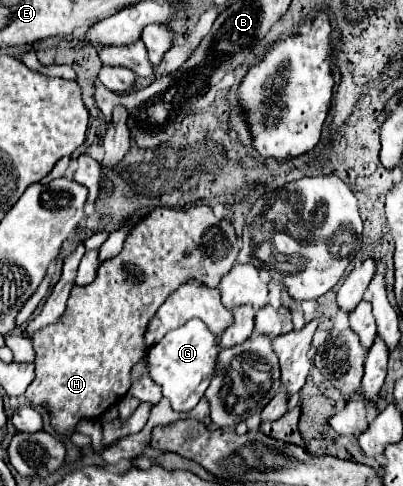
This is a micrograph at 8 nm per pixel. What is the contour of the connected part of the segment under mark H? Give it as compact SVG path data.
M195 205L189 209L157 207L145 221L141 221L127 237L123 251L101 263L93 283L85 287L73 287L67 299L67 309L55 325L39 329L31 335L35 349L37 377L25 391L31 405L43 405L49 409L49 423L59 435L71 435L81 419L99 419L111 405L115 405L131 387L131 369L143 359L143 335L149 319L159 305L187 279L199 279L209 287L217 287L219 279L231 271L239 253L239 237L229 219L217 219L207 205Z

